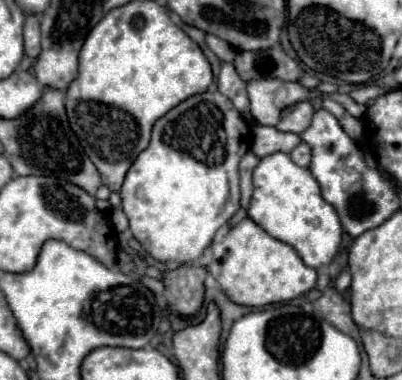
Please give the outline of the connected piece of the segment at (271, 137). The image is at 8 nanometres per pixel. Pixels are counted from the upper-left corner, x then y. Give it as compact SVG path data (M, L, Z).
M255 126L253 128L253 144L251 144L251 152L259 158L273 154L273 152L291 152L297 144L301 142L301 138L297 134L291 132L279 132L273 126Z

